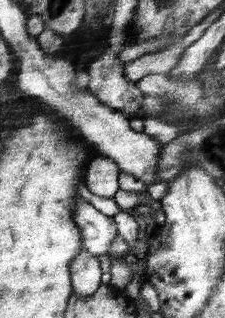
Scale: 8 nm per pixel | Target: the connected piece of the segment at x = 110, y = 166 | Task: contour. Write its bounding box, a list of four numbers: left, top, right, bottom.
[84,155,120,198]

